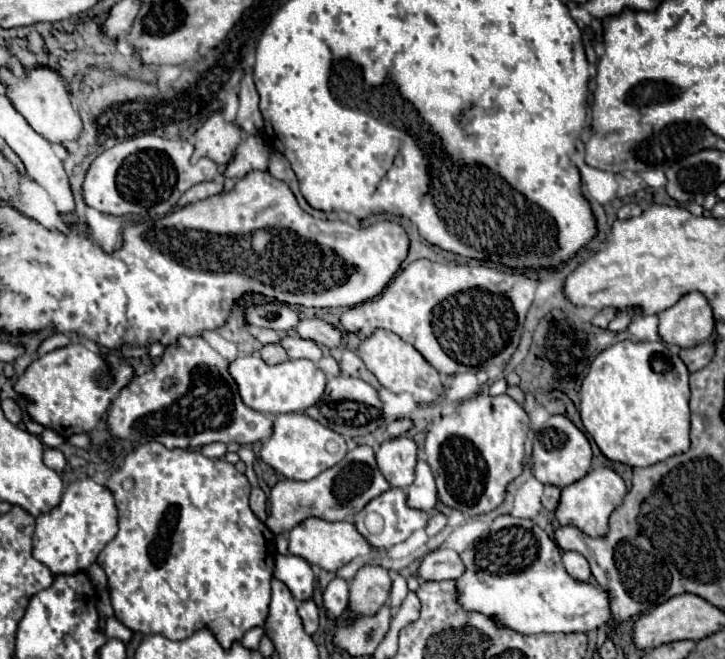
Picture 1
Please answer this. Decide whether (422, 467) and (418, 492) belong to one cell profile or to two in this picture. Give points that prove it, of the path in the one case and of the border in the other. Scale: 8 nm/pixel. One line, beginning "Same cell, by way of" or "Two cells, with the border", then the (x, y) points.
Same cell, by way of (425, 492)

